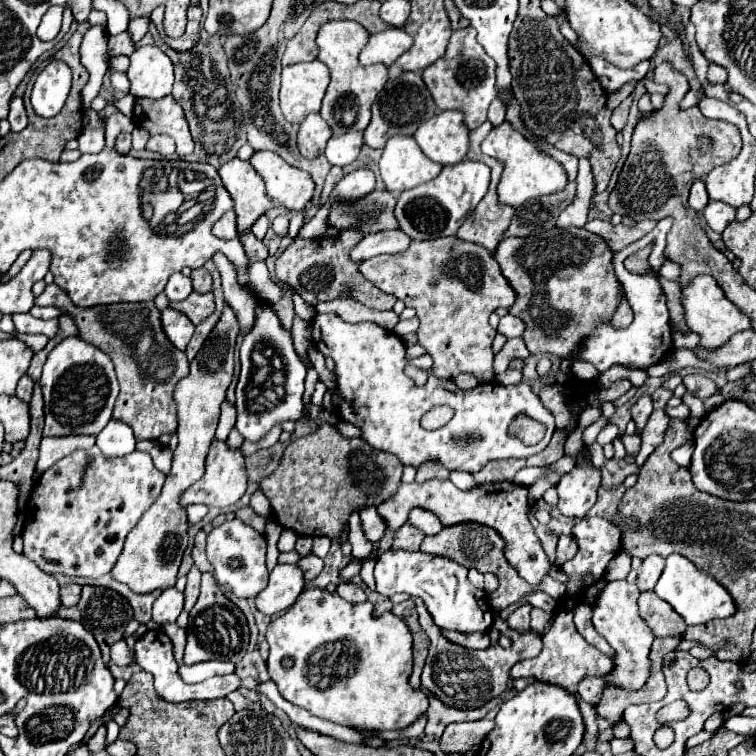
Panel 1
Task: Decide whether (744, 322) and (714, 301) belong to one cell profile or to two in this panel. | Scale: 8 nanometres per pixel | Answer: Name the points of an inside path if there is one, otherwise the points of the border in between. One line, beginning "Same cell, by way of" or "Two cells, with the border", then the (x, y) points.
Same cell, by way of (727, 319)

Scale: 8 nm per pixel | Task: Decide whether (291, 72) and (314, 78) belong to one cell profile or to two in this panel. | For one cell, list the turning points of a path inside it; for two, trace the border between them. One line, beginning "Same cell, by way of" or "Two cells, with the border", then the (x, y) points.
Same cell, by way of (303, 75)

